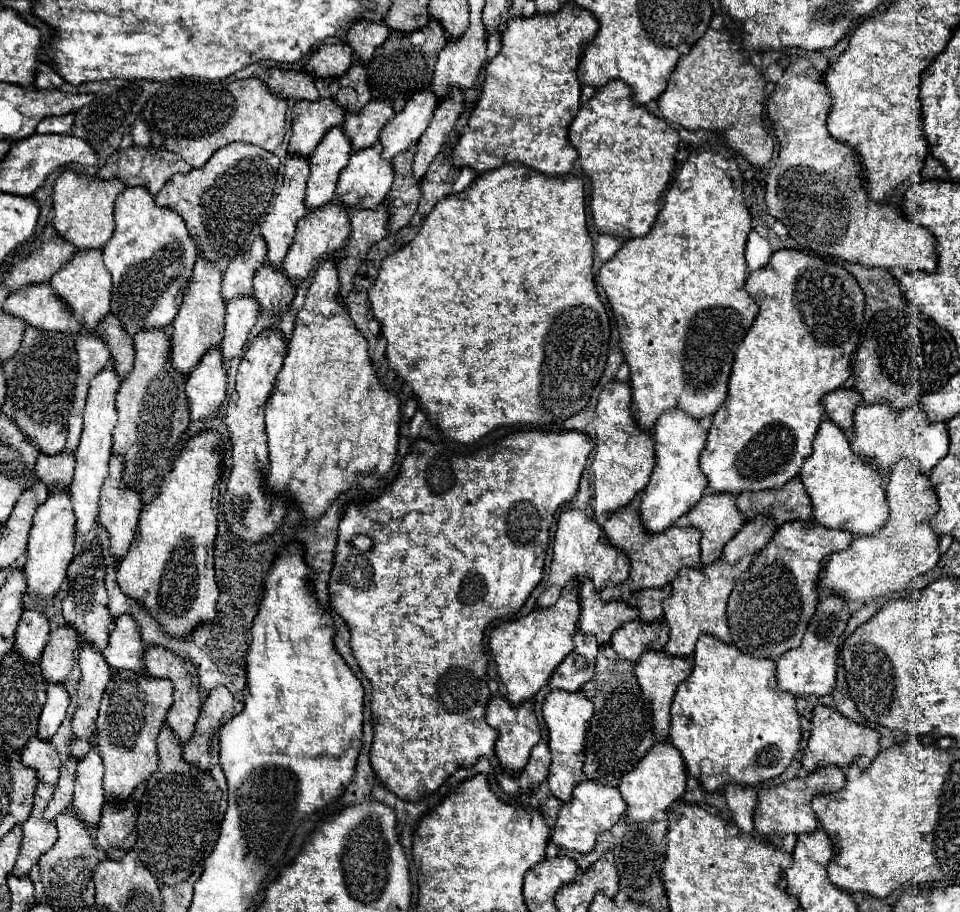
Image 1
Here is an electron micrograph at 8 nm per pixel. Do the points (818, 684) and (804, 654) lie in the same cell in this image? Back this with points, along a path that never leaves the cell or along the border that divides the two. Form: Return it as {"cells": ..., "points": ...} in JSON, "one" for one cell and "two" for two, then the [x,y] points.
{"cells":"one","points":[[820,687],[826,683]]}

